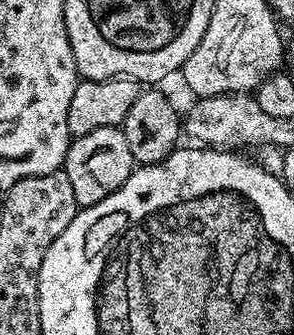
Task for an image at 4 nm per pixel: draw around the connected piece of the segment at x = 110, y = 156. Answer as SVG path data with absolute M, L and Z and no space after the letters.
M110 126L97 128L97 132L89 132L89 136L74 139L67 148L67 155L61 168L69 176L69 184L73 184L73 196L77 196L77 204L82 208L97 204L105 200L105 196L117 192L117 188L121 188L125 180L129 180L136 165L122 129Z

